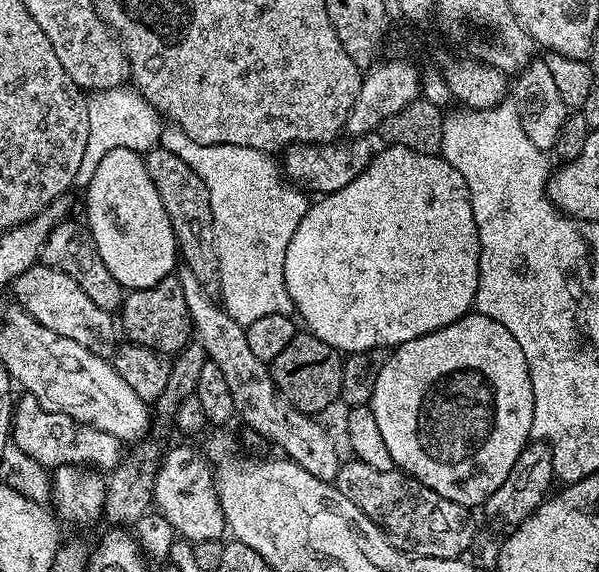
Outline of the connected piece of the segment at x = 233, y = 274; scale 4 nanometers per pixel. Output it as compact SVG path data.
M173 124L163 125L160 146L172 152L172 156L180 156L180 160L208 184L218 253L222 260L220 302L228 316L246 327L252 320L264 316L293 315L294 302L288 296L284 280L284 256L300 220L306 215L307 195L287 181L279 163L275 159L273 162L270 159L273 157L265 150L232 144L196 144L196 140Z

